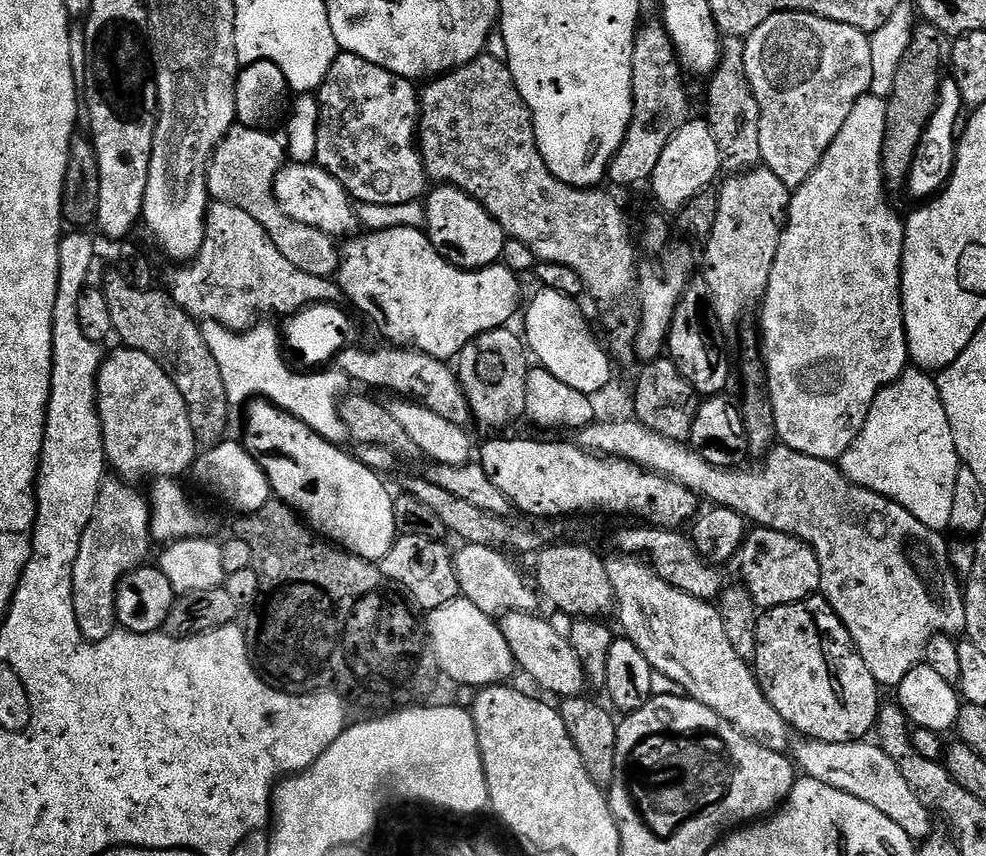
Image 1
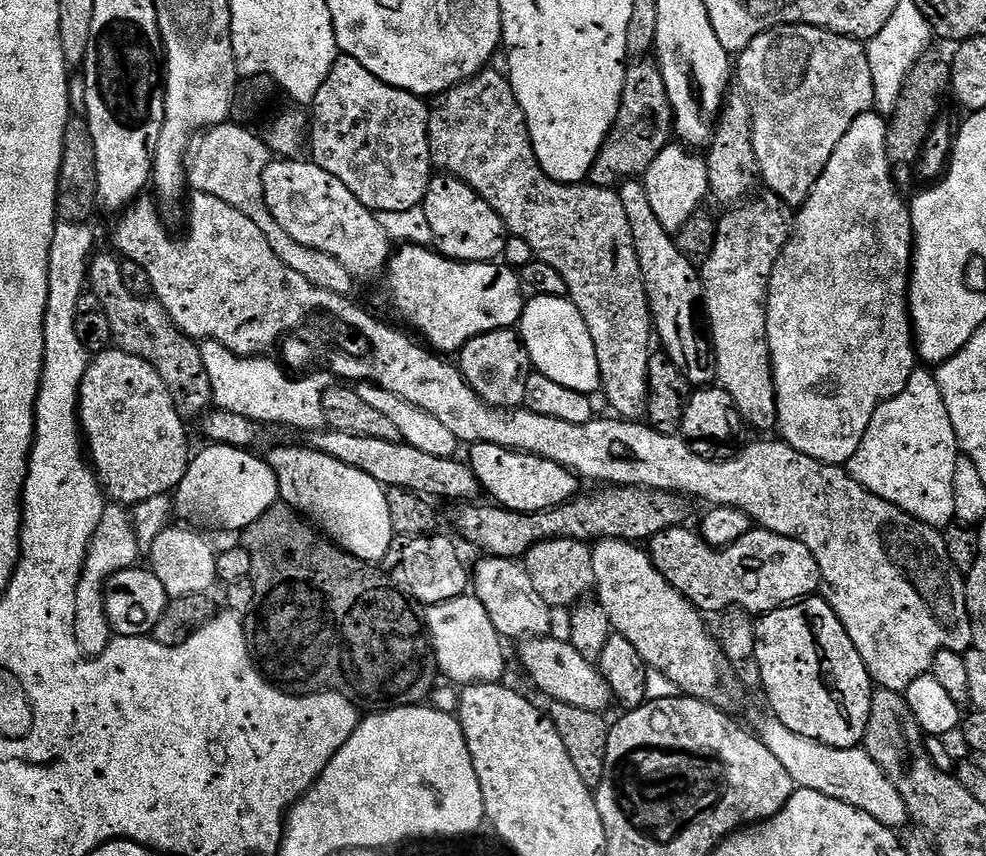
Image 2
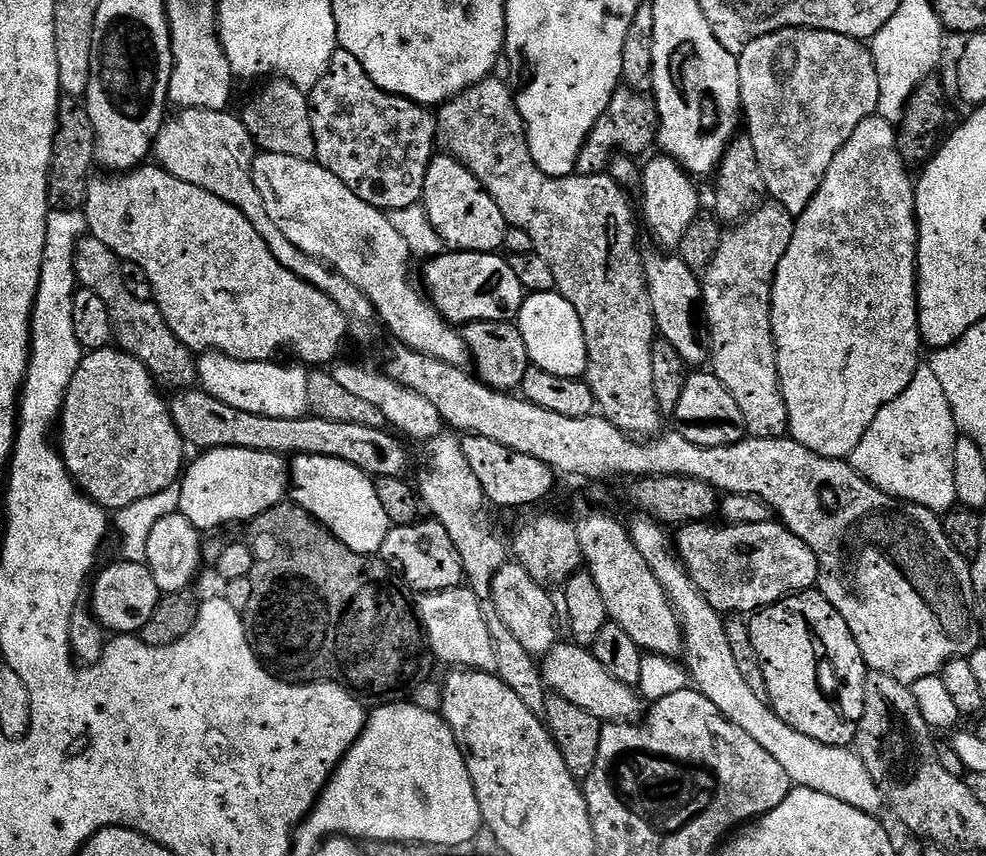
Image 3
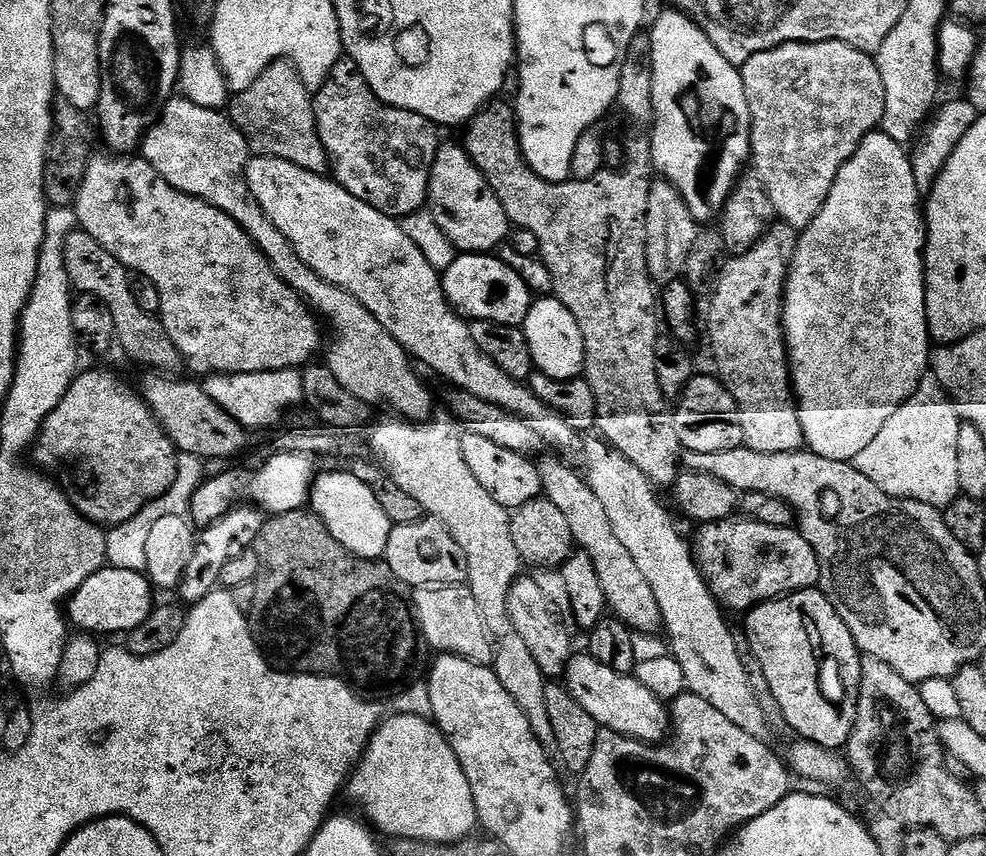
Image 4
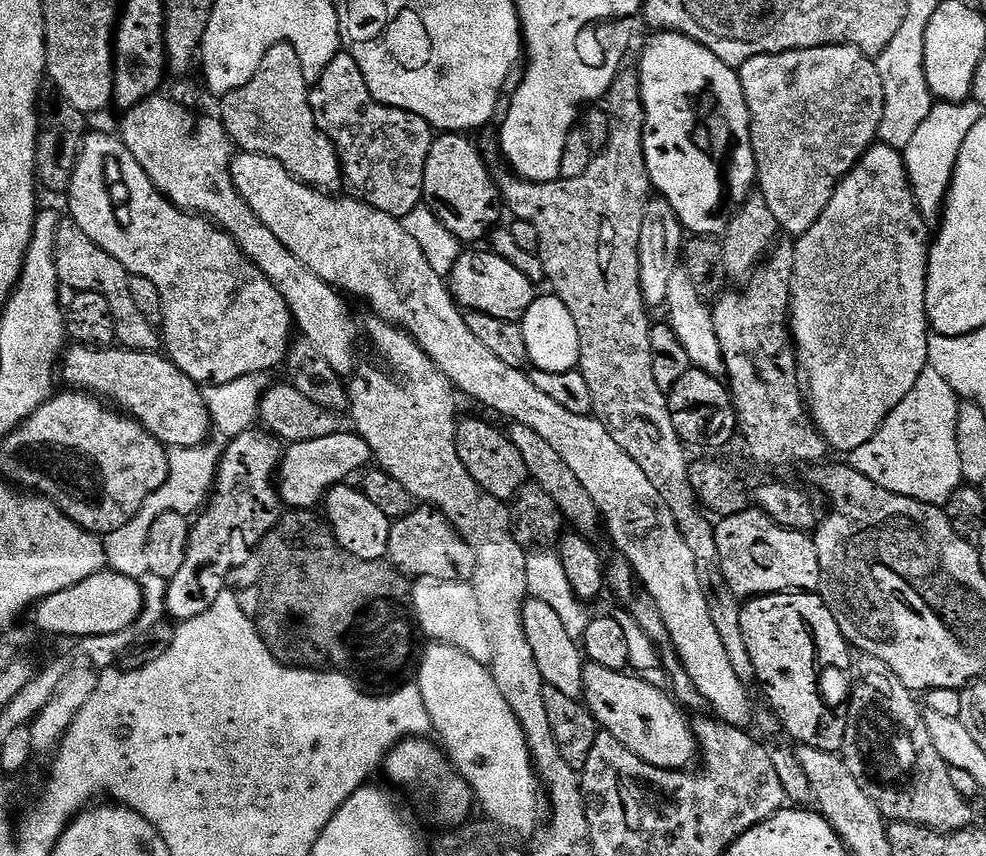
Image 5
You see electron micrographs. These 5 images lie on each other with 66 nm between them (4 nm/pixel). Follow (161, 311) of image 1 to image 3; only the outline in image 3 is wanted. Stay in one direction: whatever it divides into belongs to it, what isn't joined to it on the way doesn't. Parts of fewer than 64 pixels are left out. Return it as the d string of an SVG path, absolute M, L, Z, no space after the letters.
M85 238L76 248L76 279L80 288L88 288L102 302L106 302L106 310L110 310L110 322L115 343L134 358L138 358L156 377L157 381L169 384L172 390L192 390L198 384L197 357L192 349L170 330L166 318L155 303L134 298L126 288L120 269L122 261L110 250L110 246L102 246L102 242Z

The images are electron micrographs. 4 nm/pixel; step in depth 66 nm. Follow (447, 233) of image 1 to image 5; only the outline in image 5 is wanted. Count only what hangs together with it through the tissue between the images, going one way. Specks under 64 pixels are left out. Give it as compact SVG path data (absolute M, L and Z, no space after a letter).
M445 132L433 139L426 158L423 203L436 213L461 245L476 246L483 236L485 239L493 227L501 223L502 201L500 189L496 187L493 173L488 173L483 154L468 139L467 135L458 132Z

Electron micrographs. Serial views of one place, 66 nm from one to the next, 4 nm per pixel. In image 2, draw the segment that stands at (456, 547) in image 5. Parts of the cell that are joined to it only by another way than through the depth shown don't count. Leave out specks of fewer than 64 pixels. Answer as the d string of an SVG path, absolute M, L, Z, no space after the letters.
M444 535L410 536L401 539L388 552L387 567L393 568L391 571L395 579L407 589L417 605L431 606L450 602L469 591L470 572L469 569L464 569L464 560L456 549L457 541L455 539L452 541L450 537Z

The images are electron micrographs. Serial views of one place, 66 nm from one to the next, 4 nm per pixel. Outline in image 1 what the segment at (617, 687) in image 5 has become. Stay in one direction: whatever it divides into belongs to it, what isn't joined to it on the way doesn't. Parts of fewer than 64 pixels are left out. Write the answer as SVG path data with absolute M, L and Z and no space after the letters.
M506 612L499 617L498 623L506 642L510 642L510 650L514 654L519 671L525 672L534 683L540 688L545 688L548 692L553 692L556 698L567 698L569 696L579 696L585 691L586 681L584 679L584 667L574 654L572 643L568 641L567 635L559 632L552 624L547 624L544 620L539 620L539 615L530 612Z

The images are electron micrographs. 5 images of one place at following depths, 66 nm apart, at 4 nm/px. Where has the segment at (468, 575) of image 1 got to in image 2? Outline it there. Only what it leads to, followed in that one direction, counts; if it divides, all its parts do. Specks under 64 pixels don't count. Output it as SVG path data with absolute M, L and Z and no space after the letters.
M485 555L480 559L484 560L477 562L476 572L474 568L470 576L471 583L474 585L474 595L477 600L482 602L482 606L486 606L486 610L490 614L490 622L494 622L501 637L507 638L509 641L511 641L510 639L519 641L521 638L549 635L553 631L553 609L549 608L548 603L542 598L542 594L538 594L538 590L534 590L534 582L530 582L530 574L523 563L519 559L507 560L501 556Z

